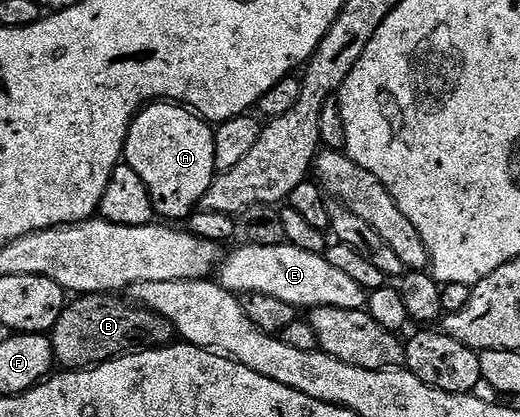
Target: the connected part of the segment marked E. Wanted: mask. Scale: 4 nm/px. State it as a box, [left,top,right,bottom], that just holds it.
[220,244,368,310]

